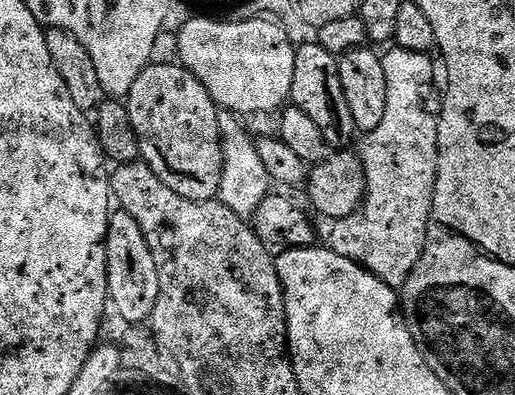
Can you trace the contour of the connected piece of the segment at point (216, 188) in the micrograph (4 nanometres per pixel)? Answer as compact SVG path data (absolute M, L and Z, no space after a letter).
M179 63L173 65L149 64L138 75L134 87L128 92L126 106L129 113L129 123L133 127L137 143L140 144L140 157L143 164L148 165L182 199L191 201L210 201L219 194L224 170L224 152L218 131L218 106L211 95L202 87L189 69Z

